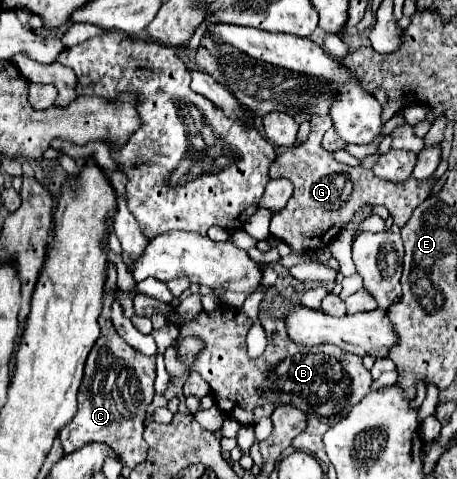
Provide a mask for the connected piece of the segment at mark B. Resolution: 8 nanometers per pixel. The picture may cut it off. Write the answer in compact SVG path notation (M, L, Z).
M223 305L223 309L215 309L215 311L203 311L203 313L199 313L199 317L195 317L195 321L187 321L187 323L183 323L179 329L179 336L175 340L175 343L171 345L164 353L164 362L166 369L170 376L180 376L184 373L184 366L178 360L177 357L177 343L178 339L182 339L184 337L199 337L199 339L203 339L205 341L205 349L203 349L203 353L197 357L197 363L195 363L195 369L201 373L201 377L209 383L209 387L211 387L211 395L215 397L215 405L223 411L223 415L225 417L231 417L231 419L235 419L237 423L241 423L241 425L255 425L257 420L261 417L270 417L275 411L275 407L277 405L283 405L283 403L289 403L289 405L295 405L295 407L299 407L299 409L303 409L305 411L305 415L307 415L307 421L309 421L309 425L307 425L307 429L303 431L303 433L299 434L292 441L292 446L297 449L303 449L303 451L309 451L315 459L319 459L319 461L323 461L323 463L327 463L327 455L325 455L325 449L323 449L323 435L325 435L325 431L331 427L331 425L335 425L335 421L339 421L339 417L341 415L347 415L351 409L353 409L353 405L357 405L367 393L369 393L369 385L371 385L371 373L363 367L363 363L361 363L361 359L359 357L355 357L355 355L349 355L349 353L343 353L339 347L335 347L335 345L315 345L315 347L299 347L299 345L295 345L291 339L289 339L289 335L287 335L287 327L285 327L285 321L281 319L281 317L275 317L269 309L265 309L265 307L261 307L259 309L259 321L261 321L261 327L265 329L265 335L267 335L267 347L265 347L265 353L261 355L261 357L257 357L257 359L251 359L249 355L247 355L247 343L245 343L245 335L247 335L247 331L251 329L251 325L253 325L253 321L243 313L243 309L235 309L235 307L227 307L227 305Z

